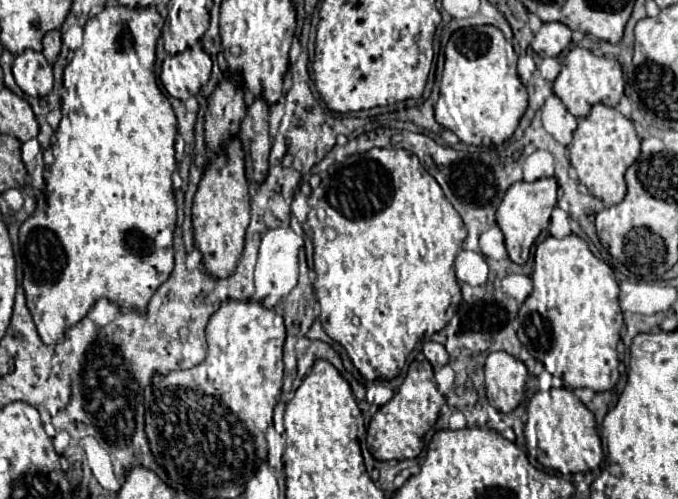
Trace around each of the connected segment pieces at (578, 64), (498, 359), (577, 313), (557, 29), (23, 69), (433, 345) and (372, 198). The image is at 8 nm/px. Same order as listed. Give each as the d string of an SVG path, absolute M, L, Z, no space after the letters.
M571 48L567 56L563 58L561 72L553 84L553 92L559 96L559 100L565 104L565 108L575 116L587 116L593 104L605 104L605 106L617 106L623 96L623 70L621 64L613 58L595 56L591 50L585 48Z
M491 352L485 362L485 388L487 400L499 412L515 410L525 396L527 368L525 364L507 354Z
M575 234L561 240L547 236L537 244L531 278L533 292L517 316L521 344L535 360L543 362L549 374L561 378L565 388L611 390L619 380L617 344L623 328L623 312L617 302L619 284L613 270L593 256L583 238Z
M549 22L543 24L541 30L533 38L533 52L541 58L547 56L559 56L567 46L571 44L571 30L565 24Z
M25 50L15 58L12 73L17 86L27 96L47 96L53 90L53 70L45 56L35 50Z
M425 342L423 344L423 354L425 354L425 358L431 362L431 366L435 370L443 368L447 364L447 358L449 358L445 346L439 344L439 342Z
M373 148L365 154L355 154L355 156L345 158L341 164L337 164L331 170L331 174L327 178L321 180L321 184L311 192L307 202L309 202L311 210L309 210L307 222L303 224L303 230L313 240L313 246L315 246L315 264L313 264L315 294L317 294L317 300L321 306L319 320L323 324L323 330L327 332L329 338L333 338L347 350L351 362L355 364L355 368L361 372L361 376L365 380L371 380L371 382L373 380L391 380L401 372L401 368L405 366L407 356L415 348L415 344L427 336L433 336L435 332L443 330L449 324L451 316L455 314L455 310L461 302L461 288L455 278L453 260L455 260L457 252L461 250L461 244L467 236L465 224L463 224L461 216L457 214L457 210L449 204L449 200L445 200L437 180L433 180L433 176L429 176L429 172L425 172L419 158L401 148Z

